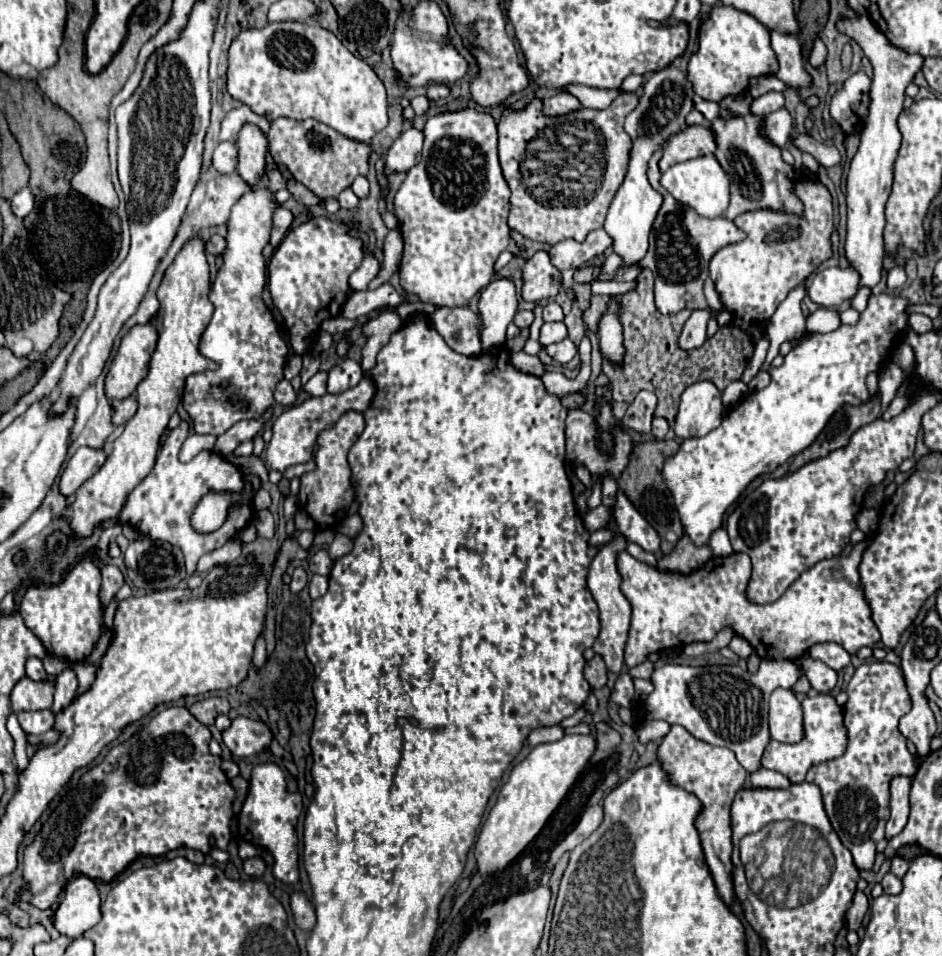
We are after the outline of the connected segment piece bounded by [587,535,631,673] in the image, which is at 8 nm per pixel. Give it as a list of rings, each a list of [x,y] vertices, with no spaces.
[[[617,535],[611,543],[605,543],[601,547],[601,551],[597,553],[597,557],[593,559],[591,569],[589,569],[589,577],[587,577],[587,585],[589,585],[589,591],[599,605],[599,619],[601,619],[601,631],[599,631],[599,637],[593,643],[593,651],[603,657],[607,669],[613,671],[613,673],[623,671],[623,649],[625,649],[625,643],[627,643],[629,621],[631,621],[631,605],[619,589],[621,577],[619,577],[617,565],[615,565],[615,557],[617,557],[619,551],[625,549],[625,545],[627,545],[627,541],[621,535]]]

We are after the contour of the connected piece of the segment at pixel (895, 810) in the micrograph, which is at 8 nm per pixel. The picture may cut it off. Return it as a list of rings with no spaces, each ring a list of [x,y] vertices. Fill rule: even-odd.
[[[893,777],[891,781],[891,817],[885,827],[887,839],[895,837],[907,823],[909,789],[911,789],[911,777]]]

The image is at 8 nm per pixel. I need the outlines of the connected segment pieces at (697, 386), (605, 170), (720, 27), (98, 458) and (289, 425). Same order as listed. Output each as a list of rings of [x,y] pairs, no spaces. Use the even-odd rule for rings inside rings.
[[[697,381],[685,389],[679,403],[679,413],[675,421],[675,435],[703,437],[723,419],[721,391],[711,381]]]
[[[621,93],[603,111],[579,109],[561,117],[545,117],[541,113],[541,101],[537,97],[523,109],[505,107],[499,121],[499,161],[505,181],[511,189],[509,229],[551,247],[563,239],[585,241],[589,231],[603,227],[607,209],[627,171],[631,137],[623,131],[623,121],[635,107],[635,93]]]
[[[715,5],[699,27],[699,51],[691,55],[687,75],[699,97],[721,101],[727,95],[743,95],[751,77],[775,75],[777,57],[769,45],[769,29],[745,11],[729,5]]]
[[[79,447],[61,473],[61,481],[59,481],[61,495],[65,497],[73,495],[89,477],[93,477],[93,473],[97,473],[97,469],[101,469],[105,457],[107,453],[103,449]]]
[[[361,379],[357,387],[351,387],[339,395],[321,395],[321,397],[309,397],[299,401],[297,405],[285,409],[273,423],[273,437],[265,449],[265,463],[271,469],[277,471],[285,471],[291,465],[299,465],[299,463],[307,463],[313,457],[315,451],[315,443],[321,431],[325,431],[327,427],[335,425],[335,421],[347,413],[347,411],[365,411],[371,405],[375,393],[375,385],[369,379]]]

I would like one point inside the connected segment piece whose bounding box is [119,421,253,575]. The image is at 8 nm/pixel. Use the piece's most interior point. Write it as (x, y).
(159, 506)

